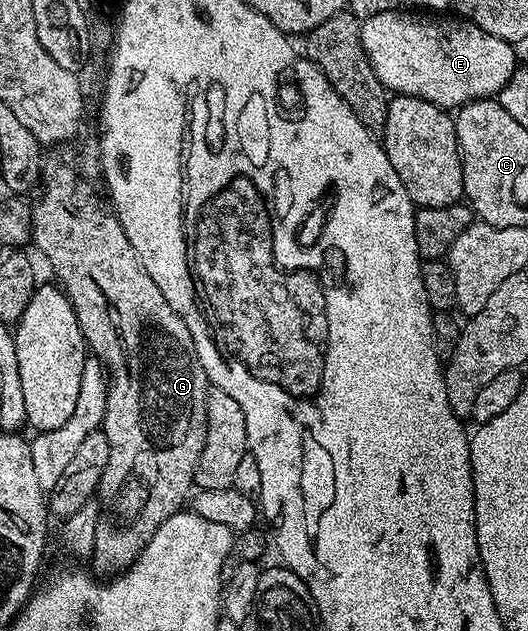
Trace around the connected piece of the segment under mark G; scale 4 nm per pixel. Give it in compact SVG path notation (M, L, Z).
M55 150L51 157L49 155L42 161L41 187L38 189L39 197L33 200L31 207L31 237L33 245L41 255L47 256L47 264L55 271L54 279L58 281L64 292L71 300L72 306L77 314L79 328L83 331L83 339L86 340L90 355L105 365L109 373L107 382L107 409L103 419L102 432L109 438L109 462L105 462L105 470L101 474L101 482L97 489L97 499L99 502L99 518L95 527L95 541L93 550L89 557L90 567L94 575L99 578L114 578L120 572L125 572L130 564L141 554L141 550L153 538L155 531L169 518L174 512L180 511L183 504L188 503L189 497L193 492L195 484L195 467L201 458L201 450L205 446L205 434L207 433L207 393L209 391L209 381L201 362L197 358L197 350L193 346L193 338L189 334L189 326L185 326L183 319L165 302L165 294L157 287L157 282L149 278L141 258L137 258L137 250L133 250L133 242L125 238L121 222L106 207L99 205L97 197L91 193L92 185L81 175L80 169L75 168L62 156L62 151Z

